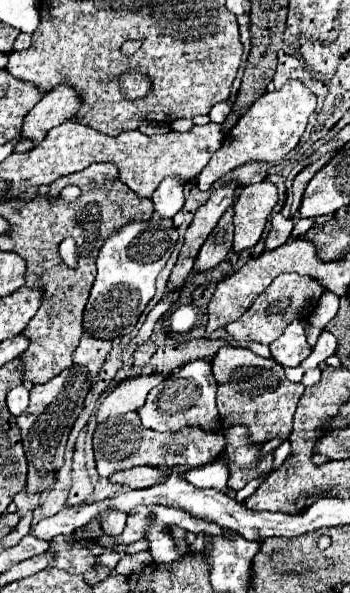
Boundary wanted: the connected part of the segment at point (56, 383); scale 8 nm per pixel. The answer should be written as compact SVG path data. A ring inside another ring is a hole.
M74 364L62 370L46 384L34 386L30 390L30 406L26 408L24 414L16 418L16 424L20 426L20 432L22 432L26 458L28 458L28 484L26 484L28 494L44 494L54 482L56 472L62 468L66 440L84 406L84 398L90 390L90 384L92 384L92 378L86 372L86 368Z

